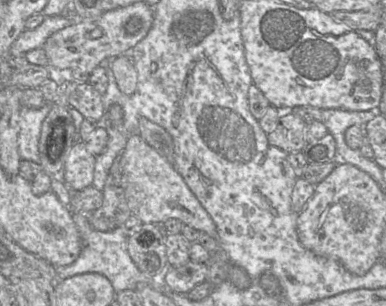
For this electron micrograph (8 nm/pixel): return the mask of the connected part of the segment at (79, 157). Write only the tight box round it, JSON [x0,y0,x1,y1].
[63,142,96,192]

